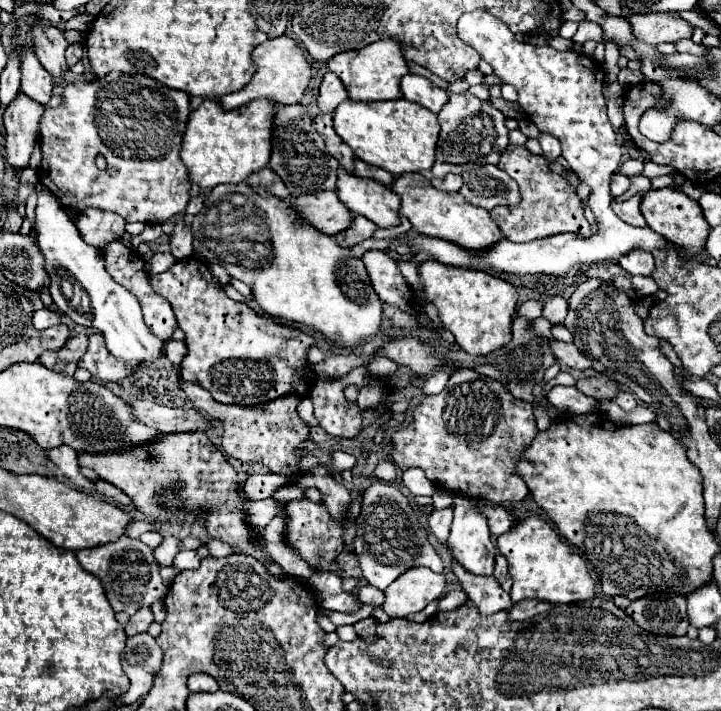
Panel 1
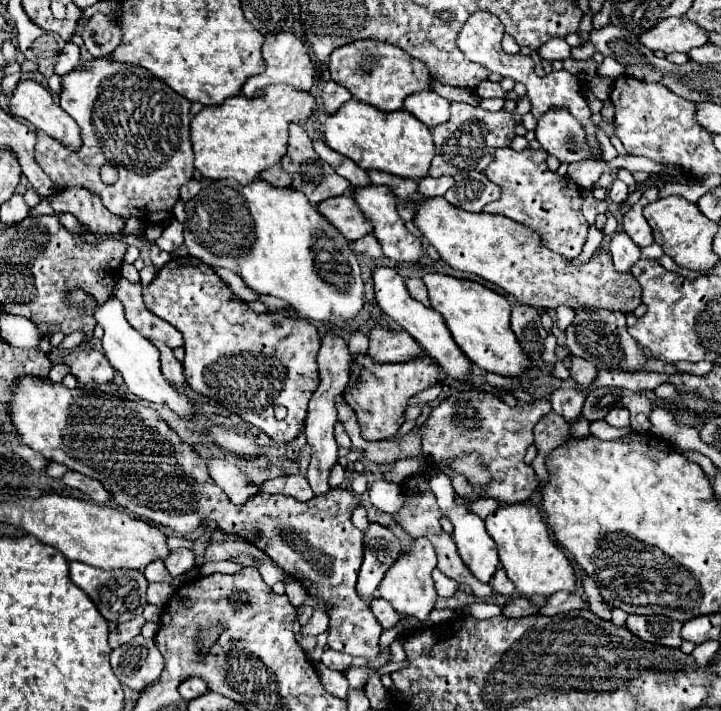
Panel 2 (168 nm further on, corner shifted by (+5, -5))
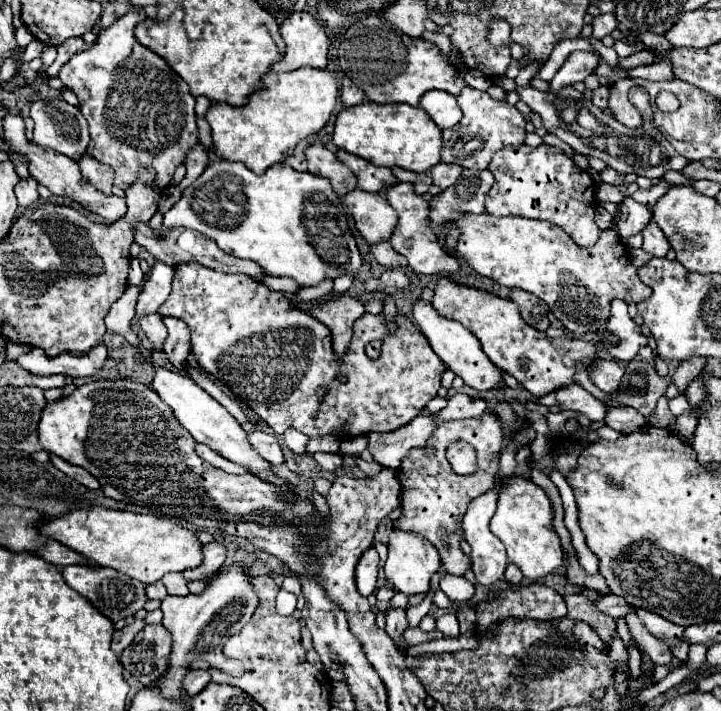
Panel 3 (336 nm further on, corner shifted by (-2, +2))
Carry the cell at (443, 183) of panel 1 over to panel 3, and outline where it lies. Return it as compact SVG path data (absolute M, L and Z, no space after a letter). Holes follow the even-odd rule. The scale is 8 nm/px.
M439 162L437 166L431 168L431 176L433 176L433 182L443 190L443 188L449 188L451 184L455 184L455 180L459 178L461 174L461 166L457 164L445 164L445 162Z

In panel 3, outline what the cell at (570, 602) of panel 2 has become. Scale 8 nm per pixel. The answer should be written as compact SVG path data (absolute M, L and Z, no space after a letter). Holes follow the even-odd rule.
M615 594L601 596L601 600L597 600L595 604L597 604L597 608L601 608L601 612L605 612L613 618L625 618L629 612L635 610L627 600L623 600L621 596L615 596Z

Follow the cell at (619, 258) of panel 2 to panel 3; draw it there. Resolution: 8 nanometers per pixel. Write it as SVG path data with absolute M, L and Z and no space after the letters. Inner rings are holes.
M625 198L623 200L623 206L621 206L621 218L619 218L619 236L625 240L629 238L631 234L637 234L641 232L647 224L651 222L651 212L649 208L645 208L643 204L631 200L631 198Z

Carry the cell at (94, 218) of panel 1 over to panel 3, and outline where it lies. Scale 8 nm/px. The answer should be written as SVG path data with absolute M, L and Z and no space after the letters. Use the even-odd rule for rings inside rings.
M89 152L83 154L81 158L81 174L83 178L93 184L97 190L105 192L105 194L111 194L111 186L113 186L113 170L109 166L103 166L101 162L93 160L93 156L89 156Z

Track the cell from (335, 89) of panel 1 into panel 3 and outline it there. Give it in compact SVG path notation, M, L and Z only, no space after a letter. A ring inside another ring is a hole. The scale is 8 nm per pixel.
M343 78L341 80L341 102L345 106L357 106L357 104L365 102L365 94L349 78Z

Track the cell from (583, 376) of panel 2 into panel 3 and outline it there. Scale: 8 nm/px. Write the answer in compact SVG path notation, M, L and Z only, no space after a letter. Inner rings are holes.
M597 360L595 366L589 372L589 378L595 386L599 386L603 392L613 394L617 392L617 386L621 384L621 376L625 372L625 366L621 362L607 362Z

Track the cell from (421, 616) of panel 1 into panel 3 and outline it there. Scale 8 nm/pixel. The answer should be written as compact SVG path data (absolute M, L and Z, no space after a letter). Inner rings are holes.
M281 590L277 596L277 612L279 614L293 614L295 606L297 606L297 598L293 594Z

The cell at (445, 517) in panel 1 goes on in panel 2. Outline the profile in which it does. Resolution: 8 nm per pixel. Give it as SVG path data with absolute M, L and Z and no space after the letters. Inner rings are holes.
M418 537L412 551L404 553L394 567L388 569L388 573L384 575L378 591L380 597L384 597L386 601L390 601L390 605L400 613L400 615L414 615L420 619L421 626L431 627L433 622L429 619L429 614L434 609L436 603L436 591L434 591L434 581L432 581L432 569L436 567L436 553L430 545L430 541L426 537Z

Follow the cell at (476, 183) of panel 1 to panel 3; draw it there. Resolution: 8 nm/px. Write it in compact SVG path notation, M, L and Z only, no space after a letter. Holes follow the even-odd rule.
M463 170L457 182L449 188L445 188L439 196L431 200L431 222L435 226L441 226L445 222L455 220L459 214L483 214L485 212L485 194L493 186L495 178L489 170Z

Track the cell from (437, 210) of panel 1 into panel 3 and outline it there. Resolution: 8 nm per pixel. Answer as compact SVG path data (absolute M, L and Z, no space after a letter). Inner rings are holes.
M465 214L453 222L453 226L461 230L457 252L475 272L501 286L521 288L545 300L557 320L573 334L587 334L605 326L611 300L615 298L637 304L651 296L649 286L639 280L627 248L611 228L601 230L595 246L581 248L573 244L563 228L521 216L497 218L489 214Z

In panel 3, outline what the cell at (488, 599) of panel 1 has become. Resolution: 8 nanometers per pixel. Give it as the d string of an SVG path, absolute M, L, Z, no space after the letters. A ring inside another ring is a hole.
M485 412L483 416L469 420L449 420L449 424L437 424L437 432L429 436L429 444L437 448L435 456L425 456L423 448L411 448L401 468L397 468L397 478L401 482L401 508L403 516L395 522L395 528L413 530L423 534L439 552L441 566L445 572L463 576L469 568L469 558L461 550L463 530L459 530L459 520L463 518L467 506L477 496L485 494L495 486L495 476L499 470L499 450L503 444L503 430L499 420ZM453 440L465 440L477 450L479 466L473 474L459 476L453 472L451 464L445 458L445 450Z

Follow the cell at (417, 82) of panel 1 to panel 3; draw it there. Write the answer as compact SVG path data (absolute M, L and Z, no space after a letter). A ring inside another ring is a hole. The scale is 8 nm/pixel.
M429 90L421 98L419 106L433 118L433 122L437 126L441 126L441 130L453 128L455 124L461 122L461 116L463 116L463 112L461 112L455 96L451 96L449 92L445 94L441 90Z

